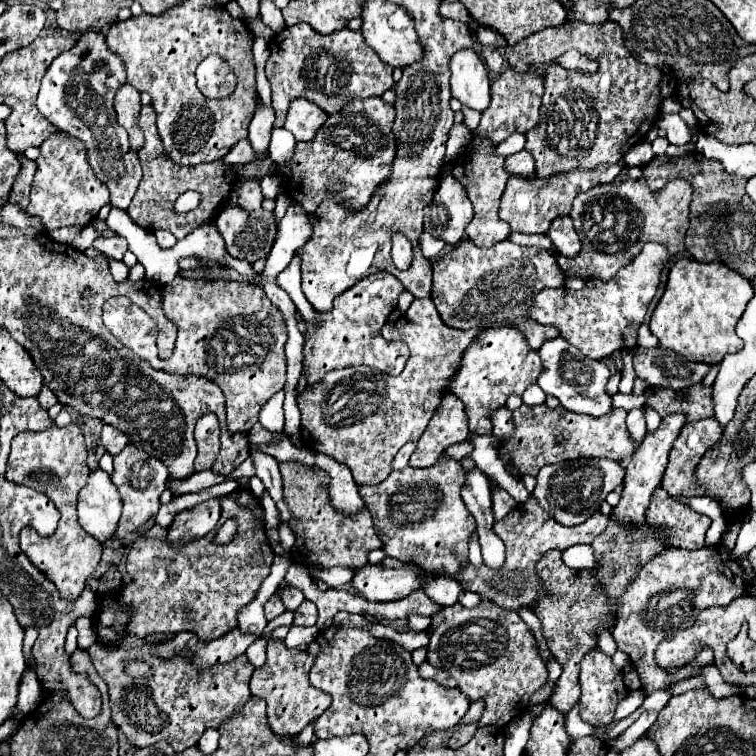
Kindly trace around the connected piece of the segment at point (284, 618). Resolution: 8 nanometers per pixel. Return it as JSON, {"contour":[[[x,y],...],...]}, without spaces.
{"contour":[[[286,611],[282,615],[278,616],[274,620],[268,622],[263,637],[268,637],[276,628],[280,626],[291,626],[293,622],[294,614],[292,611]]]}

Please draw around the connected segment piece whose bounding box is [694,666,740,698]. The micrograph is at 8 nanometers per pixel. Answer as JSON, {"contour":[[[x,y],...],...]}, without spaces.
{"contour":[[[702,666],[700,668],[702,672],[696,674],[694,678],[702,678],[706,682],[706,688],[716,696],[716,698],[724,698],[724,696],[730,696],[730,694],[740,694],[740,688],[738,686],[730,686],[722,680],[720,672],[714,668],[714,666]]]}

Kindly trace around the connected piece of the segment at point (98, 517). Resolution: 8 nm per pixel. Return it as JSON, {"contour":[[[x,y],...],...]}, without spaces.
{"contour":[[[94,468],[88,474],[86,486],[78,494],[78,520],[90,536],[98,542],[112,538],[122,512],[122,500],[118,488],[102,468]]]}

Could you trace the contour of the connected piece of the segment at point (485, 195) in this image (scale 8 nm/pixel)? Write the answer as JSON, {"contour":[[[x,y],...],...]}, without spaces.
{"contour":[[[472,140],[464,150],[466,152],[462,152],[454,164],[454,176],[464,184],[466,192],[474,204],[474,218],[472,218],[472,224],[468,224],[466,234],[480,248],[490,248],[490,246],[506,240],[510,234],[508,224],[500,222],[500,218],[498,218],[500,196],[502,196],[502,192],[506,188],[506,180],[508,180],[508,174],[504,172],[504,166],[502,166],[504,158],[494,154],[492,144],[480,144],[478,140]]]}

